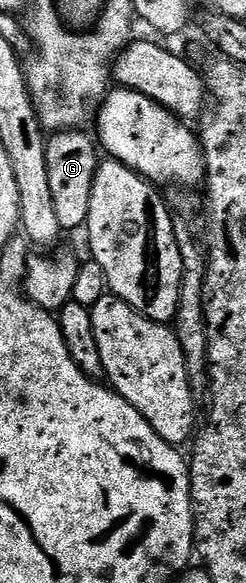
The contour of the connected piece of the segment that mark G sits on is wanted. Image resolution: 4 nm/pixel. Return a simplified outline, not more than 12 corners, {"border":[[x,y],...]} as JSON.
{"border":[[84,129],[46,141],[62,231],[88,223],[99,146]]}

